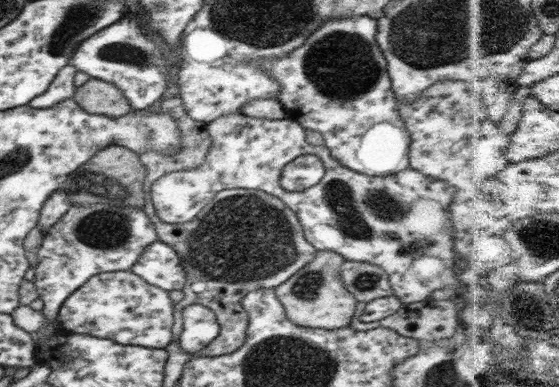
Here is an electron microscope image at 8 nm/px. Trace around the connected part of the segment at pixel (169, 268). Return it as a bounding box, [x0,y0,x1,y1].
[130,240,186,292]

